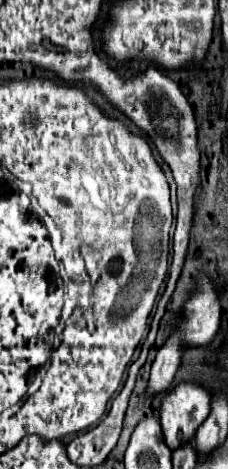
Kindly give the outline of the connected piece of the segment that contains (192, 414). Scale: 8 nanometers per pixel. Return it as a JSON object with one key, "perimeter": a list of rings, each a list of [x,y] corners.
{"perimeter":[[[180,382],[166,392],[160,404],[160,424],[168,448],[176,450],[180,442],[188,442],[188,438],[194,436],[196,426],[208,416],[208,410],[210,392],[198,382]]]}

